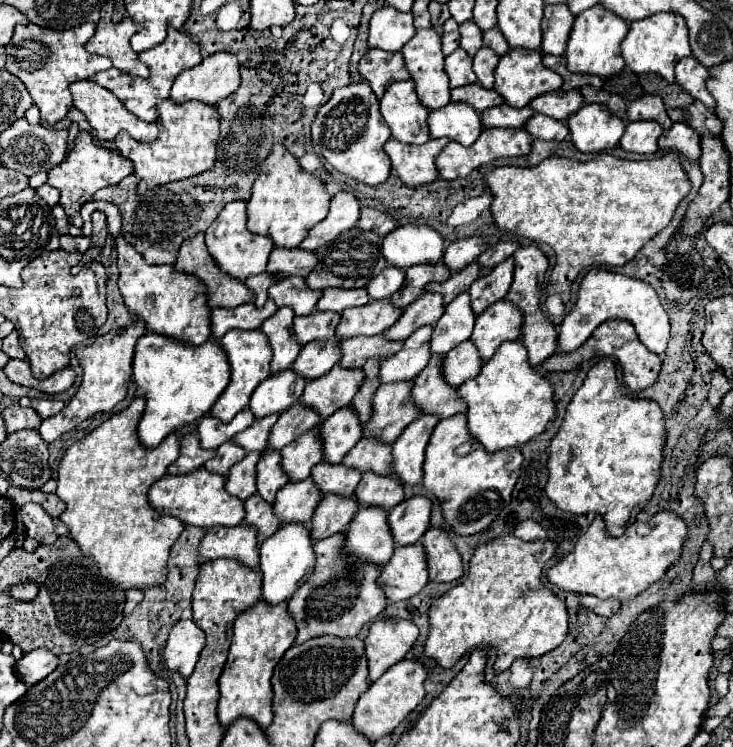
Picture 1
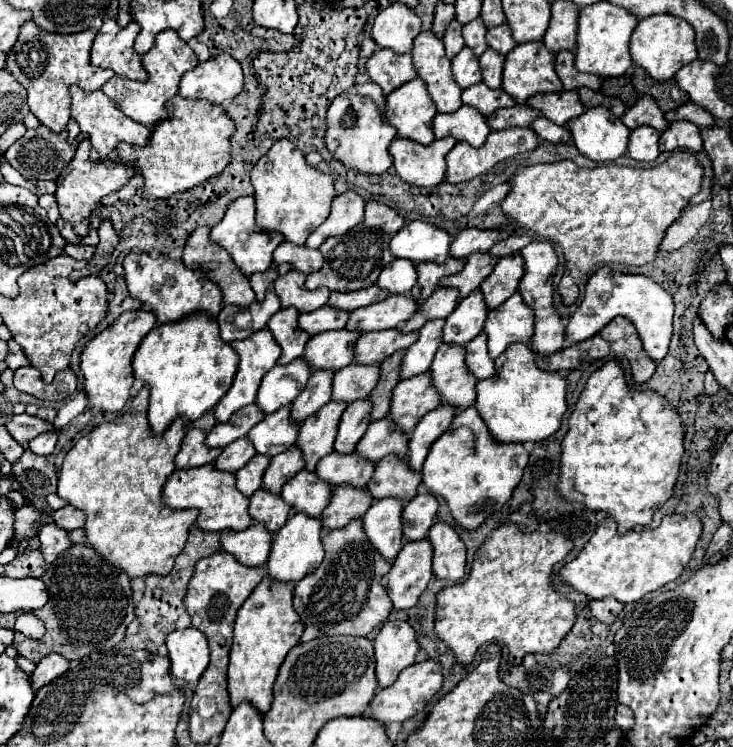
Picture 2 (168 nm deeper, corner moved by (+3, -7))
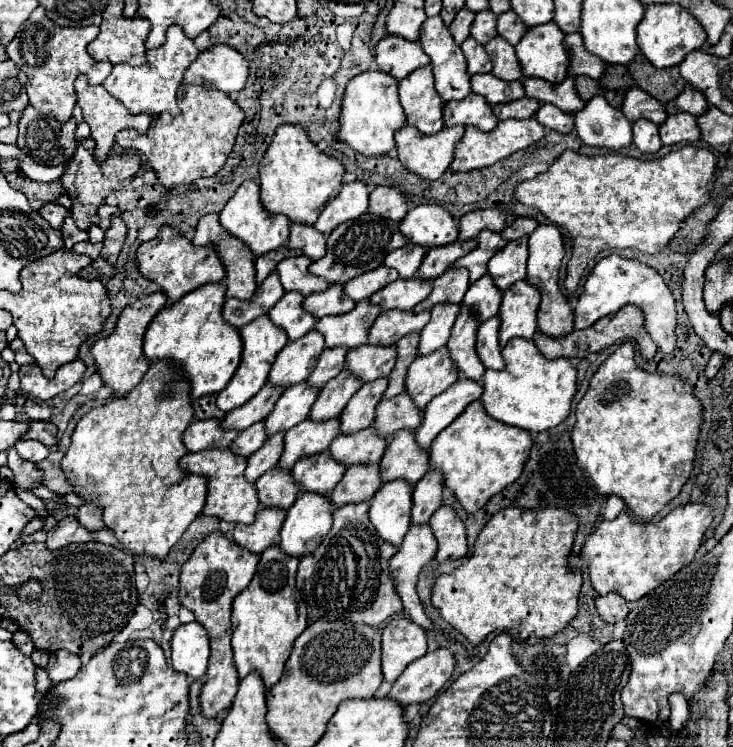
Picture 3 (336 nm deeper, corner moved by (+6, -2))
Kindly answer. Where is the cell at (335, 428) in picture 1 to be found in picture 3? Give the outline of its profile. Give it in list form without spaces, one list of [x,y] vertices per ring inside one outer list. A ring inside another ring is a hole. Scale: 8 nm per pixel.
[[[377,378],[373,382],[367,382],[359,388],[359,392],[349,400],[341,420],[341,434],[359,432],[373,424],[375,420],[375,406],[383,398],[383,392],[387,388],[387,378]]]

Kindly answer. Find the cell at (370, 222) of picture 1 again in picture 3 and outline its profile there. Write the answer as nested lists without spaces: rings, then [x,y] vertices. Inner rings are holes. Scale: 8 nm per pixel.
[[[377,186],[371,192],[369,212],[399,222],[405,218],[407,210],[409,210],[409,200],[405,198],[401,190],[391,188],[391,186]]]

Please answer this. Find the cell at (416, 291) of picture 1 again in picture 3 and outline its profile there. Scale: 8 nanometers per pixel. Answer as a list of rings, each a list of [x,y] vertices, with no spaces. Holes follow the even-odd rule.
[[[455,240],[453,244],[445,244],[445,248],[431,248],[419,268],[419,278],[435,280],[441,276],[457,258],[469,254],[477,246],[477,240]]]

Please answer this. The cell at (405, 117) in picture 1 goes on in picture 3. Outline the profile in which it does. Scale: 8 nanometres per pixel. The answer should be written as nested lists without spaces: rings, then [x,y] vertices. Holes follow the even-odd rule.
[[[421,66],[399,82],[401,106],[407,114],[407,124],[423,134],[443,130],[443,98],[435,90],[433,68]]]

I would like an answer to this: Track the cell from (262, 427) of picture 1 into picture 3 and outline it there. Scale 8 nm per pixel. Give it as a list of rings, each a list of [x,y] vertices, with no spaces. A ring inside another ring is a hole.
[[[307,382],[285,388],[271,414],[265,418],[267,434],[271,436],[275,432],[287,432],[289,428],[305,420],[317,400],[317,394],[319,390],[315,386],[309,386]]]

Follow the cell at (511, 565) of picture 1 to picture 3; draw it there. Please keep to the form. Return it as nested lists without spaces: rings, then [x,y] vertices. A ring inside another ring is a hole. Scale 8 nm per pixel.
[[[503,508],[491,516],[485,528],[479,532],[473,556],[455,568],[451,574],[441,574],[433,586],[433,606],[441,610],[445,622],[457,628],[469,642],[481,644],[491,632],[517,630],[521,640],[531,634],[555,636],[577,614],[577,602],[581,592],[581,572],[569,568],[569,556],[577,534],[577,516],[565,508],[543,508],[541,512],[525,508]]]

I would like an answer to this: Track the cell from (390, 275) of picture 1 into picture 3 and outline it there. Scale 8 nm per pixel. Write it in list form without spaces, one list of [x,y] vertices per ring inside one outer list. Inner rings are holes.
[[[405,244],[403,248],[399,250],[393,250],[387,258],[385,258],[385,266],[389,268],[395,268],[399,272],[401,278],[411,278],[417,274],[419,266],[421,266],[421,260],[425,258],[425,248],[421,248],[419,244]]]

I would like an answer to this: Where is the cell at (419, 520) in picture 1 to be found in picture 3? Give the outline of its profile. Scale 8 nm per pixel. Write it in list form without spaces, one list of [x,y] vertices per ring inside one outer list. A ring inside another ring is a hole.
[[[429,470],[413,488],[413,510],[411,522],[425,524],[433,516],[433,512],[443,504],[443,472]]]

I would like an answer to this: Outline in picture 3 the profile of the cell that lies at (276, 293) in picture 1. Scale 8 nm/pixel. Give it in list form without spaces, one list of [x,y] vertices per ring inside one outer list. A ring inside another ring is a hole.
[[[307,256],[285,258],[277,264],[277,274],[287,292],[295,290],[295,292],[301,292],[303,296],[309,296],[313,292],[323,292],[329,286],[325,278],[317,278],[307,270],[309,264],[311,260]]]

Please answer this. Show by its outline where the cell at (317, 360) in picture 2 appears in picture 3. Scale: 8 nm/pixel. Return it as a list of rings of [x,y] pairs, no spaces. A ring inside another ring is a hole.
[[[369,298],[357,302],[357,306],[341,316],[325,316],[315,324],[315,330],[319,330],[325,336],[325,346],[347,346],[349,350],[361,346],[367,342],[369,328],[373,326],[375,318],[379,316],[377,304],[373,304]]]

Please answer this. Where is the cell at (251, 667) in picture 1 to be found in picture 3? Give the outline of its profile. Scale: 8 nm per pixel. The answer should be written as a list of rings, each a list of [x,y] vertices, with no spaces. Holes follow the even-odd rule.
[[[269,546],[259,560],[259,568],[249,586],[235,596],[231,610],[233,626],[233,656],[239,678],[257,670],[263,676],[267,690],[275,686],[283,674],[283,666],[291,654],[295,638],[307,628],[307,610],[303,598],[295,588],[295,572],[299,558],[281,552],[281,548]]]

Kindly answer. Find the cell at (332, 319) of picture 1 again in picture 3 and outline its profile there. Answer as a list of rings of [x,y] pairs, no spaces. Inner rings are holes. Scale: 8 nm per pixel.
[[[331,284],[325,292],[315,292],[313,296],[307,296],[303,302],[305,310],[311,312],[315,318],[351,312],[355,308],[355,304],[357,302],[353,302],[343,292],[343,284]]]

